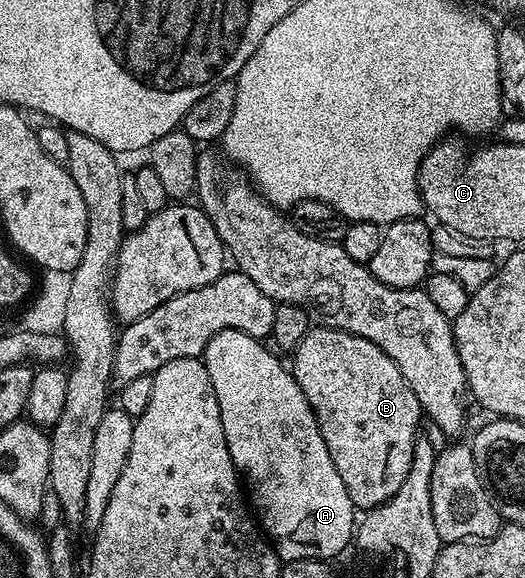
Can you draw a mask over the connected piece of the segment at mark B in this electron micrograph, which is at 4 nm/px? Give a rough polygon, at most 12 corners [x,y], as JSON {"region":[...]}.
{"region":[[311,328],[293,378],[364,512],[391,500],[423,422],[371,340]]}

